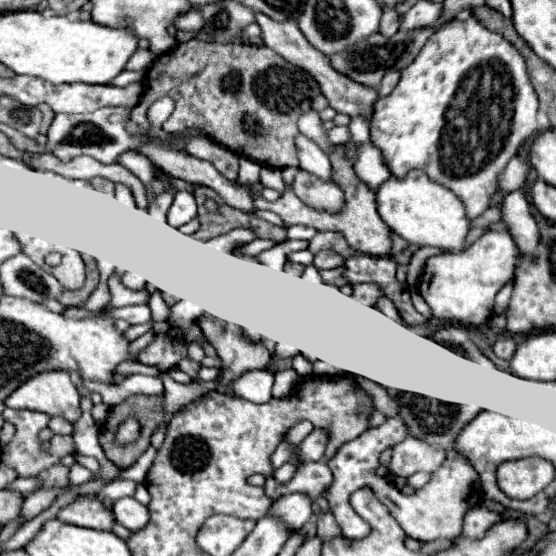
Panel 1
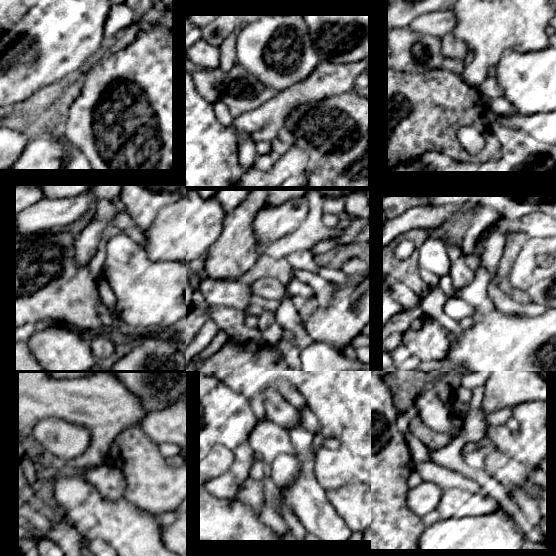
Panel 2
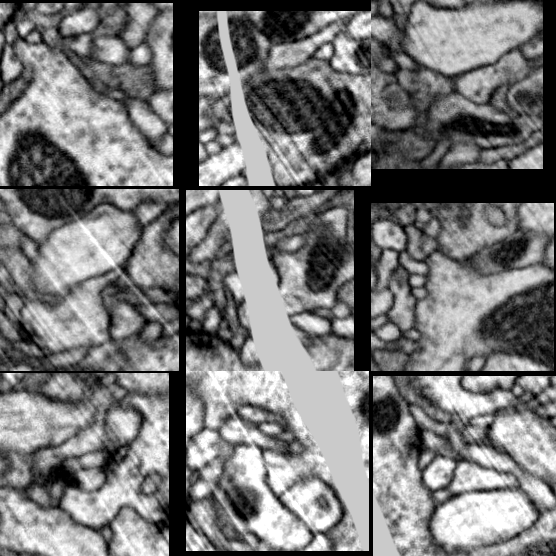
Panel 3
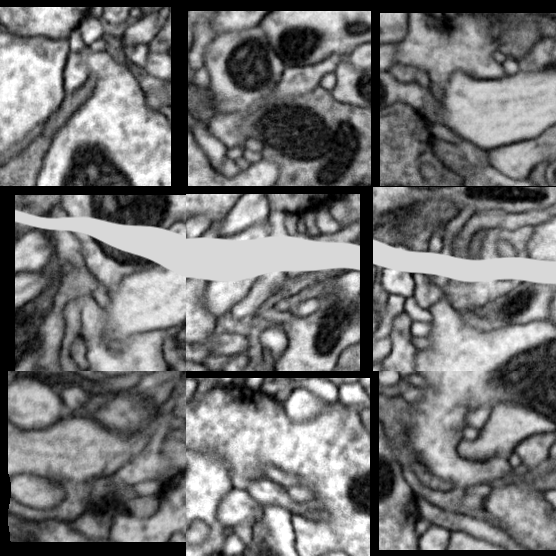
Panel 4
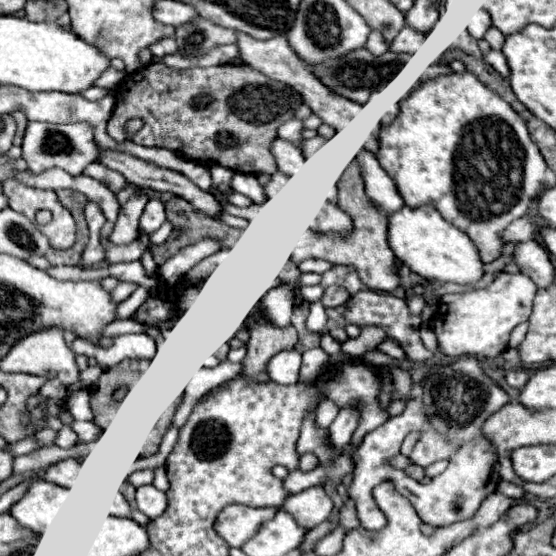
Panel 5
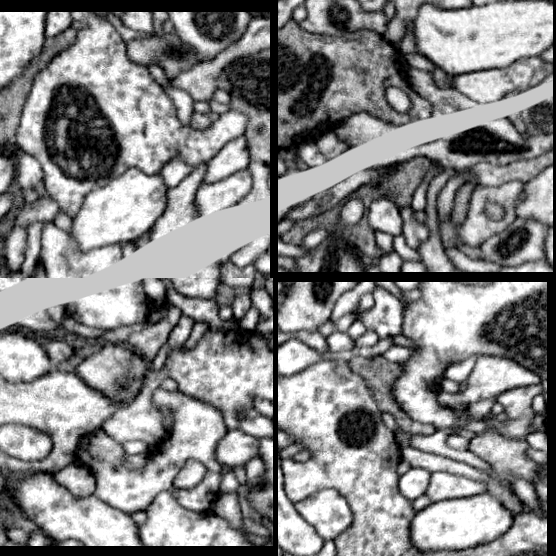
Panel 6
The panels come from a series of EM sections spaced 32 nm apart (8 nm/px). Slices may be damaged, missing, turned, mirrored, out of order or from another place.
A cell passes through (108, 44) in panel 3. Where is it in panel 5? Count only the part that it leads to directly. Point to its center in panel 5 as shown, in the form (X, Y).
(408, 42)

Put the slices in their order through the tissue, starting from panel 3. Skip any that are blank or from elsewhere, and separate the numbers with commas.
3, 4, 6, 2, 1, 5

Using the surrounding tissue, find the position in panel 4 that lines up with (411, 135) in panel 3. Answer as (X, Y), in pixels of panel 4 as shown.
(438, 195)

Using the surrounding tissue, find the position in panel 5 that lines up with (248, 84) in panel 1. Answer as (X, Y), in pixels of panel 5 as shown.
(223, 102)

